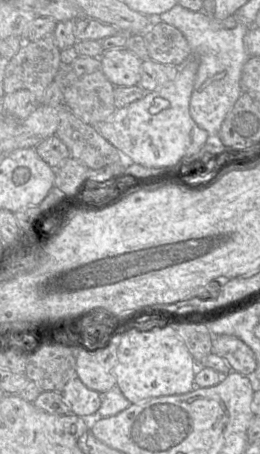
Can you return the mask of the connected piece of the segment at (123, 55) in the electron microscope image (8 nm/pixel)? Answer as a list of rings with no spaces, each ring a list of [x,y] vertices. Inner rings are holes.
[[[127,48],[111,49],[100,57],[101,71],[115,87],[140,83],[142,60]]]

